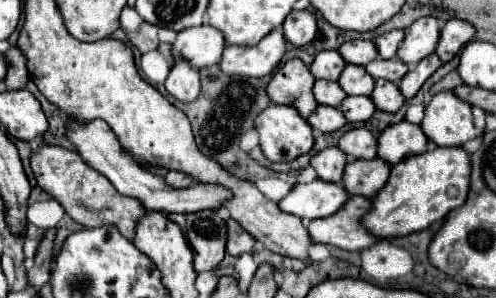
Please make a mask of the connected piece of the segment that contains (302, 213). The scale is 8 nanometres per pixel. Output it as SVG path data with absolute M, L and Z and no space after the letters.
M315 179L305 185L295 185L295 189L279 201L279 207L301 219L317 219L337 213L345 205L345 199L349 199L349 191L345 191L345 187Z

